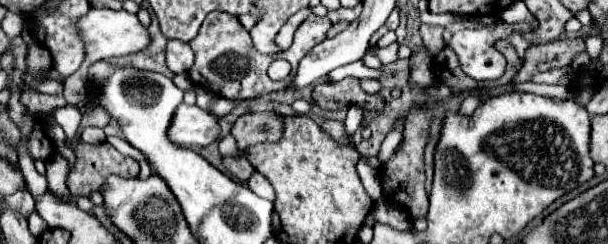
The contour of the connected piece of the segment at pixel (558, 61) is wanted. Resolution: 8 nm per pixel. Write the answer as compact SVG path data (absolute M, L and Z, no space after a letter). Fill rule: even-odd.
M584 37L560 39L546 45L532 45L526 49L524 65L514 77L514 83L528 81L538 71L548 71L552 67L568 67L574 55L580 51L584 51Z

